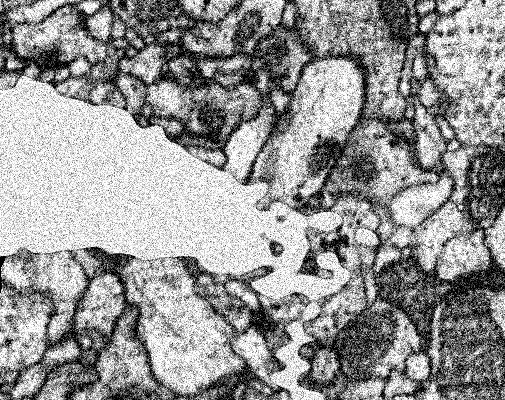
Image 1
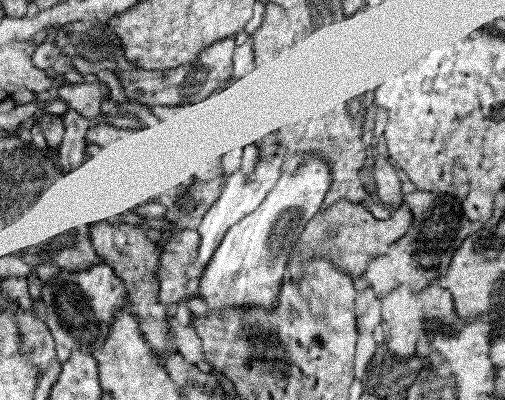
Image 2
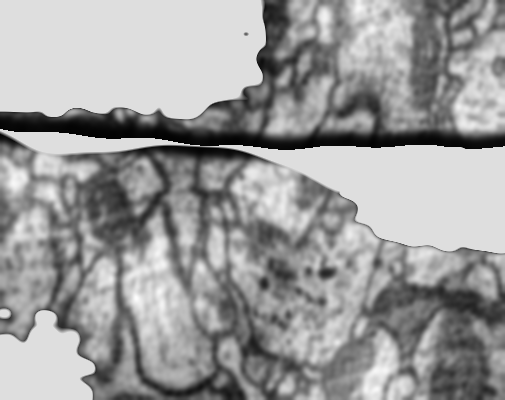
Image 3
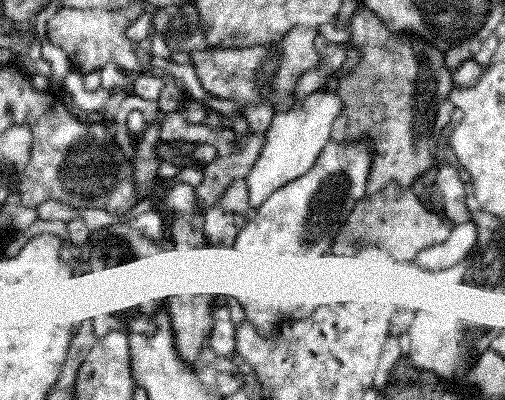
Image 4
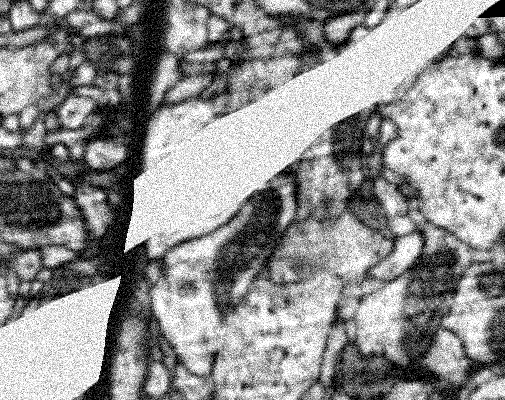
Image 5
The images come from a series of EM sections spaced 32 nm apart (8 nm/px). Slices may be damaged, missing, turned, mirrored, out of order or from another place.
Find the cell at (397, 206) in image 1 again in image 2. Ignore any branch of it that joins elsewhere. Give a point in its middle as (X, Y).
(385, 274)

